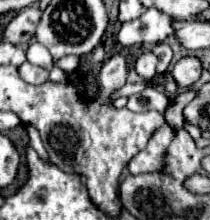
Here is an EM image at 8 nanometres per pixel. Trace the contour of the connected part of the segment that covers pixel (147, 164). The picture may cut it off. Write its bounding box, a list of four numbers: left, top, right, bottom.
[128,123,174,175]

